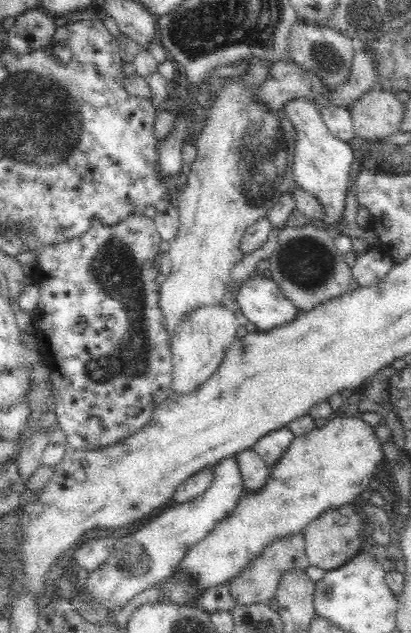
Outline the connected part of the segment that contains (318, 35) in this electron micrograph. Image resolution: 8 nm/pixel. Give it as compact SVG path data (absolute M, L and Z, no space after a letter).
M298 19L288 29L286 37L286 56L288 59L315 72L323 80L327 80L329 89L348 78L355 47L356 42L345 34L327 26L305 24Z

